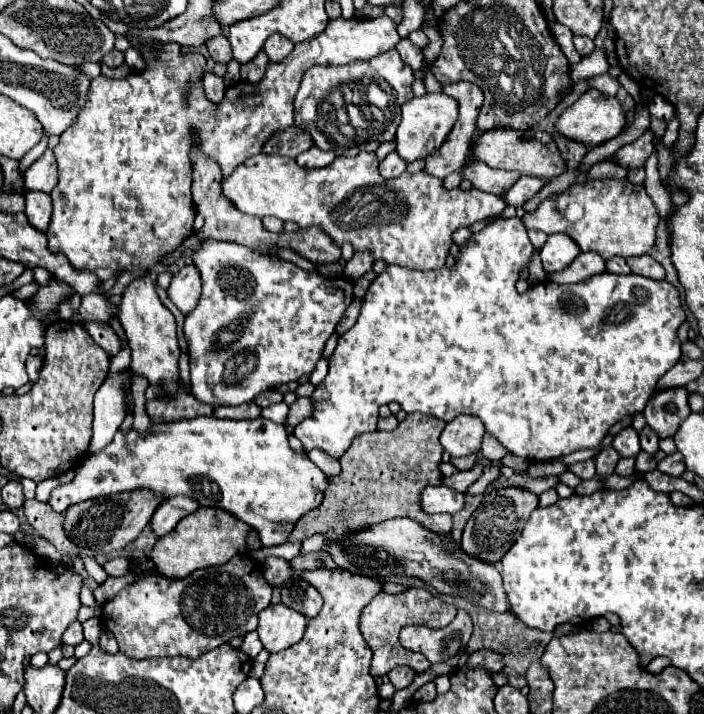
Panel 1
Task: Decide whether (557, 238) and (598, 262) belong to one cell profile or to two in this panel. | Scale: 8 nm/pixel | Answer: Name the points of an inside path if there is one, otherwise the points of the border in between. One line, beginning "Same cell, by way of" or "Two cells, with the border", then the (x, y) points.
Two cells, with the border (547, 273), (553, 273), (568, 268), (568, 265), (571, 265), (572, 261), (574, 261), (574, 259), (576, 259), (576, 257), (581, 252)

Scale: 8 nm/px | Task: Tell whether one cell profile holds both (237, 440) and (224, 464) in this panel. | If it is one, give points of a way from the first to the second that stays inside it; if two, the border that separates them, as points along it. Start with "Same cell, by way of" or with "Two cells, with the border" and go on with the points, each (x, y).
Same cell, by way of (228, 450)

